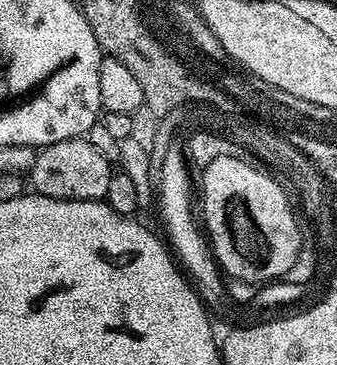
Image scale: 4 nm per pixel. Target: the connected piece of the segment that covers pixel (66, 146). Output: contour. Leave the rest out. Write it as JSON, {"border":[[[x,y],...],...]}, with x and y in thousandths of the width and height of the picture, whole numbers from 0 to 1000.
{"border":[[[243,373],[119,403],[86,474],[86,504],[119,537],[160,548],[306,548],[323,521],[335,449]]]}

